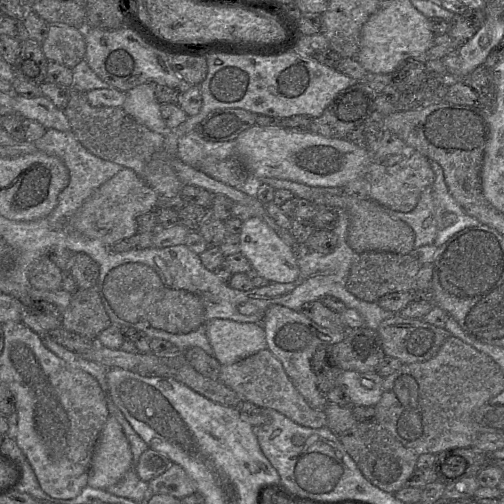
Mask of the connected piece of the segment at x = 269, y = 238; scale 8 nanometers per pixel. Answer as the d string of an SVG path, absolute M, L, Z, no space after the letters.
M253 216L242 223L240 253L250 262L261 277L268 282L290 283L299 276L298 247L291 248L261 218Z

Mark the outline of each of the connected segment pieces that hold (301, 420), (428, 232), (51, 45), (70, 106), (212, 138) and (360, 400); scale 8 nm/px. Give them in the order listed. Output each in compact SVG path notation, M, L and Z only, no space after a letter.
M268 348L234 364L221 365L218 380L232 389L242 401L252 402L260 408L273 409L304 427L326 426L324 410L315 410L308 405L288 377L280 360Z
M432 187L426 188L416 205L407 213L387 210L391 217L407 223L415 234L415 248L433 245L437 237L438 228L435 219L434 202L432 197Z
M52 24L41 43L41 49L48 61L73 69L85 57L84 31L72 26Z
M70 89L69 101L63 111L69 121L70 130L88 151L133 170L141 178L152 156L162 149L164 134L148 129L122 107L92 106L86 99L86 92Z
M217 109L197 123L193 131L211 143L235 141L242 132L256 124L257 116L244 109Z
M342 371L339 386L349 397L351 406L376 406L381 399L383 377L374 372Z

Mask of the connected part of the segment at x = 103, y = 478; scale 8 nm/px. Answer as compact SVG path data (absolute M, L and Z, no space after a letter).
M109 416L99 434L89 468L88 485L107 489L132 468L132 452L122 426Z

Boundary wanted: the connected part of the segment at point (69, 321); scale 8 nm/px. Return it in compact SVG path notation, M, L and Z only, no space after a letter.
M97 286L75 291L61 319L65 329L89 338L96 338L112 324Z

